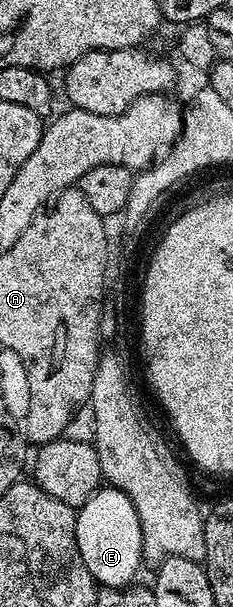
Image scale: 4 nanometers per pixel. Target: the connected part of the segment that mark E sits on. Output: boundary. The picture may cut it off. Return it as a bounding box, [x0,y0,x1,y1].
[76,486,143,588]

